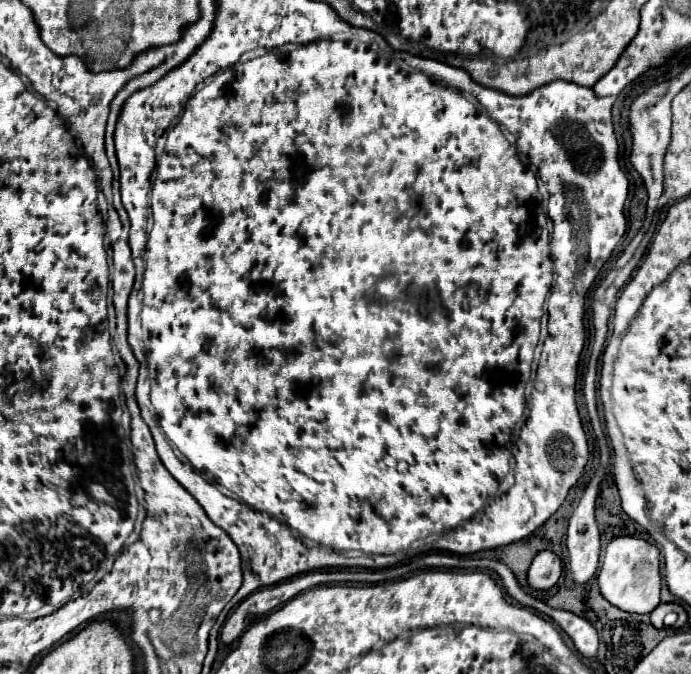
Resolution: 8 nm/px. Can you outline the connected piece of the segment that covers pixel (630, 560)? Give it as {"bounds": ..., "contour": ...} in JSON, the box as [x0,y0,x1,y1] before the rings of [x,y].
{"bounds":[598,537,660,613],"contour":[[[616,537],[608,543],[598,571],[600,593],[614,607],[628,613],[650,613],[660,603],[660,551],[656,545],[636,537]]]}

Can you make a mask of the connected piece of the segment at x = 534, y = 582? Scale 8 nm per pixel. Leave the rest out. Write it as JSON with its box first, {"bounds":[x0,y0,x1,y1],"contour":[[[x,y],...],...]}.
{"bounds":[528,551,562,591],"contour":[[[540,551],[528,569],[528,585],[540,591],[550,589],[556,585],[560,573],[562,573],[560,557],[552,551]]]}

